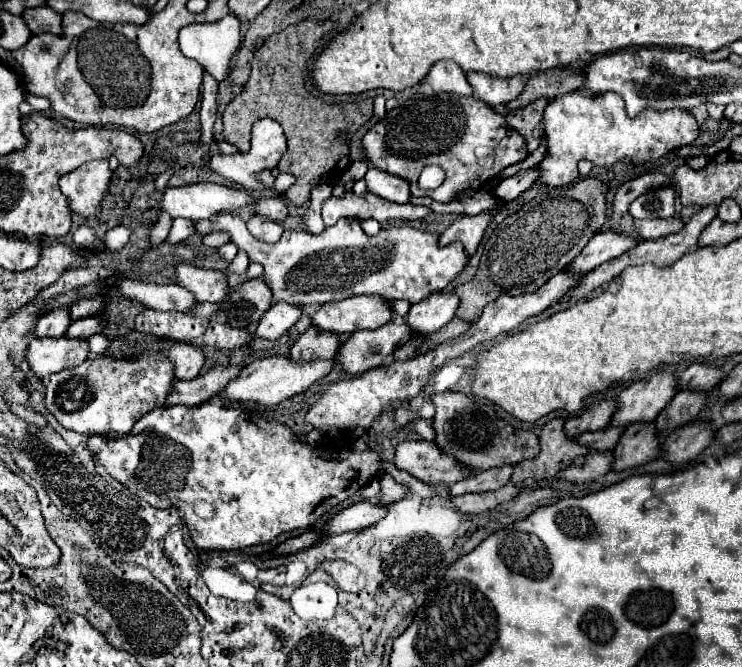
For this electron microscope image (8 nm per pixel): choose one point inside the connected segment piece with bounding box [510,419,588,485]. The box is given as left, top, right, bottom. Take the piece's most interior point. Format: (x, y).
(556, 449)

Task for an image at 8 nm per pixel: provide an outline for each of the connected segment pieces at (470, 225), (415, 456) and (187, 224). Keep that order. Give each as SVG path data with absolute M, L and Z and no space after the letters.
M480 213L474 217L460 217L458 221L454 221L442 235L442 239L450 239L450 241L460 241L464 245L466 257L472 257L486 227L490 223L490 213Z
M404 441L396 447L394 465L424 483L456 483L472 475L452 457L444 455L432 441Z
M174 219L172 221L172 229L170 229L170 233L168 233L168 237L166 237L164 243L168 243L168 245L182 243L192 233L194 233L194 223L192 221L188 221L188 219Z

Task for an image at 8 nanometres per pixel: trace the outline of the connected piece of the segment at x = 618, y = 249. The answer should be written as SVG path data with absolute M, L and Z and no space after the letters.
M600 231L592 237L592 241L584 247L580 257L576 257L576 261L572 261L572 265L566 271L570 275L586 275L598 265L622 255L634 245L636 241L632 237L624 237L614 231Z

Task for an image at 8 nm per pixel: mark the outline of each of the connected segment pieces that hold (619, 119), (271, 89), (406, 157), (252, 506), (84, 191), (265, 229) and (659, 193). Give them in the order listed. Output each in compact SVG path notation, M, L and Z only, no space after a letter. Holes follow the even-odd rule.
M574 91L562 95L546 105L542 125L548 151L546 157L534 169L538 169L540 173L536 183L542 183L546 187L564 187L574 183L580 177L580 159L588 159L600 167L610 167L622 159L646 163L664 157L676 147L692 145L698 137L698 125L692 113L684 109L668 109L664 113L646 109L644 113L640 113L640 117L630 119L624 111L624 101L620 101L616 93L588 97L582 91Z
M306 19L268 37L252 59L248 83L228 103L222 115L224 141L238 147L240 153L250 149L250 129L256 119L269 117L284 127L288 151L280 159L278 171L296 177L296 183L288 189L288 193L284 193L284 199L294 205L308 203L310 191L318 183L334 183L348 169L348 145L340 139L340 135L350 137L372 117L372 99L326 103L316 93L314 83L308 89L308 65L314 65L316 57L320 55L320 49L324 49L324 45L328 43L334 27L336 23L332 19Z
M438 93L438 95L430 95L430 97L426 97L426 95L410 97L400 107L388 111L386 117L380 119L364 135L362 149L364 149L368 163L372 163L376 169L392 173L392 175L400 175L402 179L410 181L410 195L414 195L414 197L426 195L426 197L432 197L434 201L440 201L440 203L452 201L458 193L462 193L470 187L472 189L484 187L488 183L488 179L496 177L502 169L526 159L526 155L528 155L522 135L508 129L506 119L500 113L492 111L480 99L452 95L452 93ZM426 165L438 165L444 169L446 179L444 179L442 187L438 187L434 191L424 191L418 187L418 175Z
M212 397L210 401L198 405L198 407L184 407L184 405L176 405L176 407L160 407L160 409L152 409L152 413L146 413L136 427L132 429L132 433L126 435L94 435L88 439L88 449L90 453L96 457L96 461L100 461L104 465L104 469L118 481L122 483L126 489L130 489L136 497L148 501L152 507L158 509L168 509L168 507L176 507L182 511L186 527L190 529L192 541L196 547L204 549L204 551L224 551L224 549L240 549L240 547L248 547L248 545L258 545L258 543L268 543L274 537L278 537L280 533L286 531L296 531L296 529L306 529L310 527L316 519L320 519L328 510L344 501L346 497L350 497L352 489L348 489L350 485L354 485L354 479L358 479L362 475L362 487L376 475L378 471L378 461L380 457L374 451L356 451L356 449L340 449L340 451L332 451L332 449L320 449L318 453L314 447L310 447L308 443L298 441L292 431L276 421L266 421L254 415L242 411L239 408L228 407L224 405L222 399Z
M96 159L60 177L60 191L68 199L70 211L94 219L112 187L112 171L106 159Z
M258 215L250 217L246 225L248 225L248 231L250 231L256 239L266 241L266 243L276 243L276 241L280 239L282 231L284 231L280 223L276 223L276 221L268 221L268 219L258 217Z
M660 187L640 195L628 209L634 219L668 219L674 215L674 189Z

